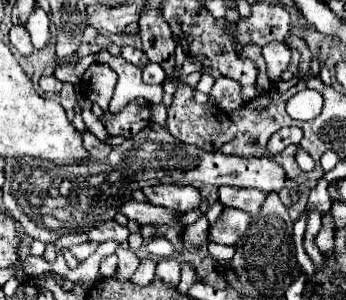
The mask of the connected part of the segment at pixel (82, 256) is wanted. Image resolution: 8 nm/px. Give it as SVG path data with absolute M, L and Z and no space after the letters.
M87 241L87 243L83 243L83 245L75 245L75 247L71 247L69 251L71 251L79 261L85 261L91 253L95 253L97 247L99 247L99 243L95 243L95 241Z

